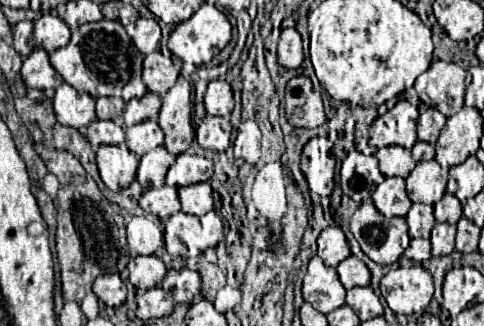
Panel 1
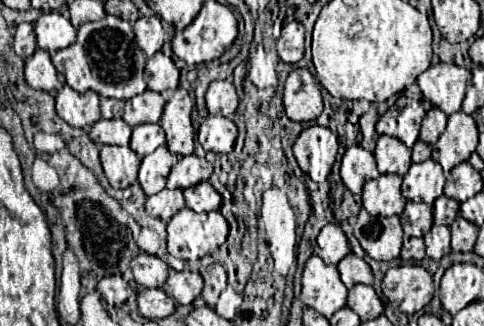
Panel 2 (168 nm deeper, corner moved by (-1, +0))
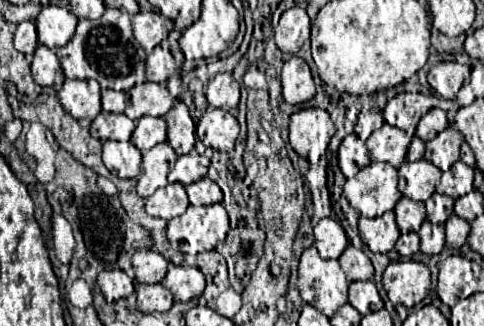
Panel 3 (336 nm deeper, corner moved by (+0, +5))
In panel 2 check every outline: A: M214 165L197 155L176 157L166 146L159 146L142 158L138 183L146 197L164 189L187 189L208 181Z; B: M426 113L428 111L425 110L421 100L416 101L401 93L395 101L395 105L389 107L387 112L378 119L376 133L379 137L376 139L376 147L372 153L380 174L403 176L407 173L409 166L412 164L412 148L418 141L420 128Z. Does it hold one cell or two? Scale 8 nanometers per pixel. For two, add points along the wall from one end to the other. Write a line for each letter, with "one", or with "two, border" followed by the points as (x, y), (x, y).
A: two, border (178, 157), (168, 172), (165, 182), (166, 187)
B: two, border (379, 136), (381, 134), (392, 135), (411, 150)

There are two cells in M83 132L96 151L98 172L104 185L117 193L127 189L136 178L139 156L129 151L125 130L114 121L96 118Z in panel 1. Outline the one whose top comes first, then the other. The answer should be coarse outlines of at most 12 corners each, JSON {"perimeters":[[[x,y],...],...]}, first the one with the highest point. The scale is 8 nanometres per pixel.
{"perimeters":[[[96,118],[83,132],[95,151],[125,142],[125,130]],[[126,142],[96,150],[98,172],[109,191],[127,189],[139,156]]]}

